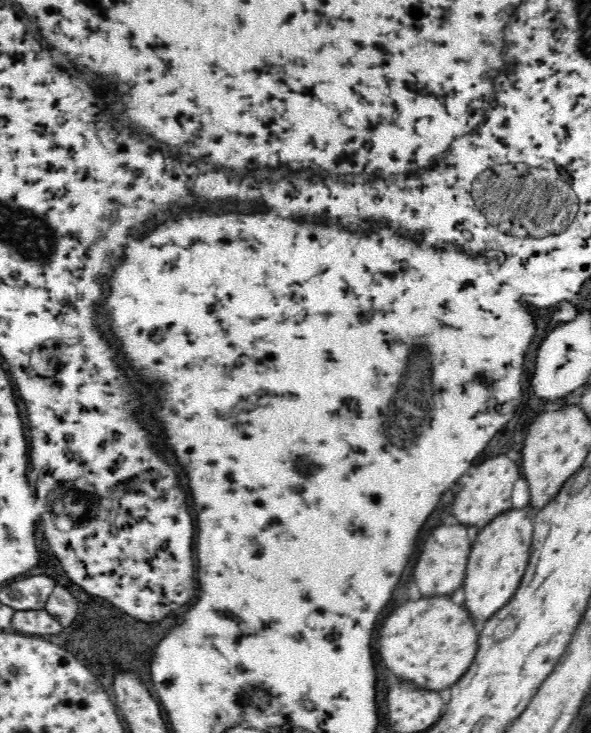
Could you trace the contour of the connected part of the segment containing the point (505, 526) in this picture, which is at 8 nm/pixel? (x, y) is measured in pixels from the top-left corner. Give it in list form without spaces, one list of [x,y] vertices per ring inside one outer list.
[[[531,503],[516,510],[502,512],[480,528],[471,546],[466,576],[463,580],[466,590],[466,608],[472,612],[476,622],[485,622],[498,612],[518,590],[530,558],[530,544],[533,539],[533,518],[536,510]]]

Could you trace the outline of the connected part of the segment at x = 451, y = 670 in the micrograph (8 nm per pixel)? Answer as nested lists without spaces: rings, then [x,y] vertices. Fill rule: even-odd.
[[[430,596],[420,600],[408,600],[386,618],[378,636],[378,652],[386,668],[398,678],[410,680],[426,690],[444,690],[450,684],[458,682],[458,678],[472,664],[472,658],[476,656],[478,650],[478,634],[479,630],[476,630],[474,620],[470,618],[468,610],[464,610],[462,604],[456,604],[450,596],[440,596],[440,598]]]

